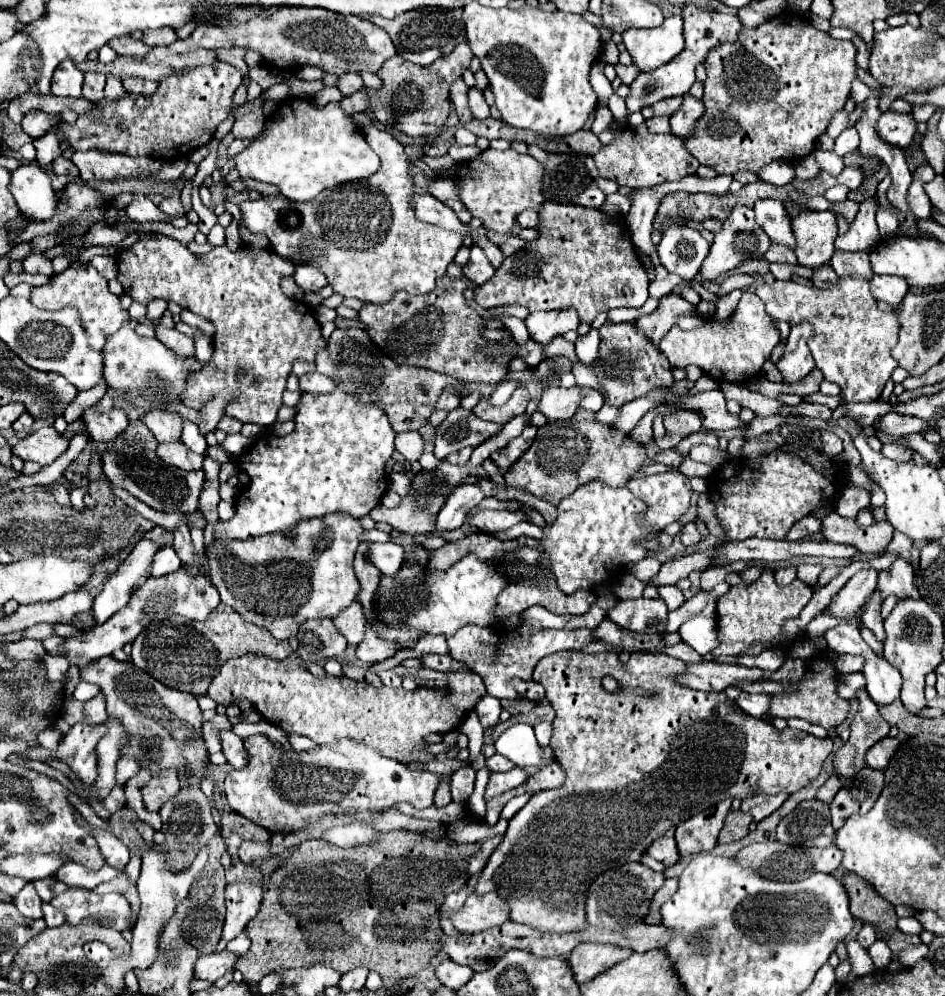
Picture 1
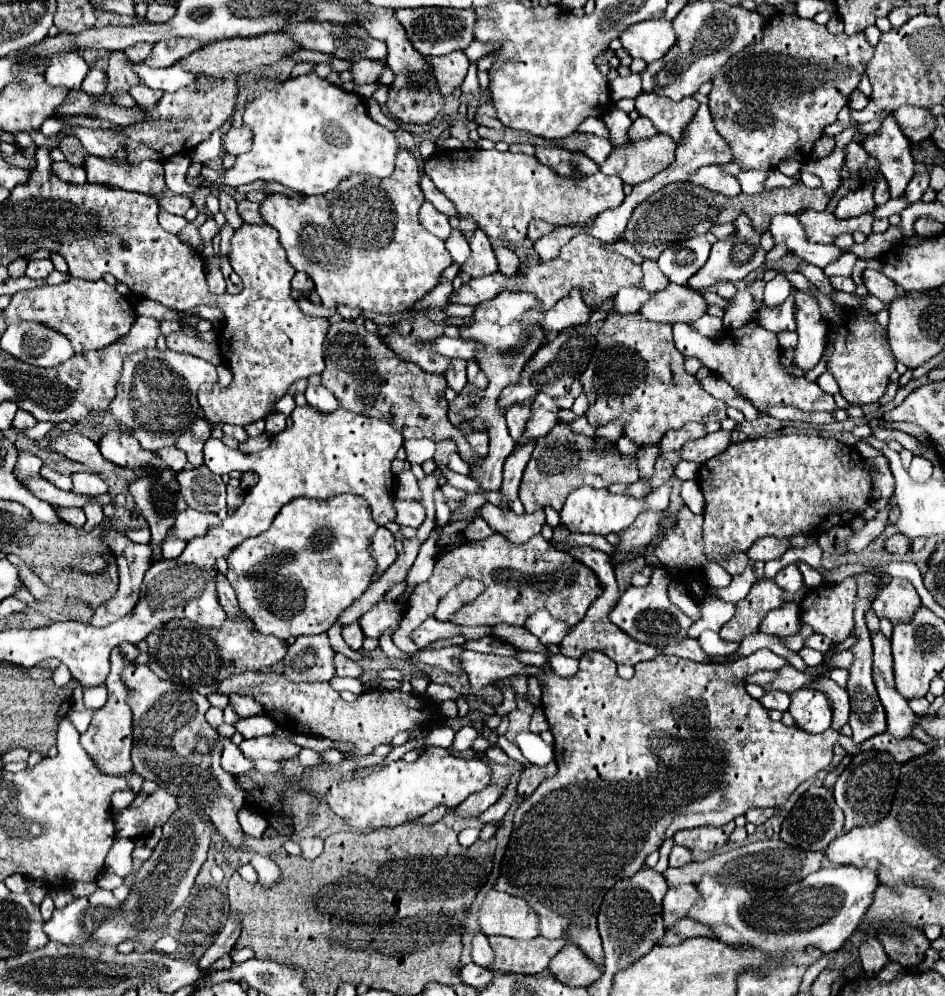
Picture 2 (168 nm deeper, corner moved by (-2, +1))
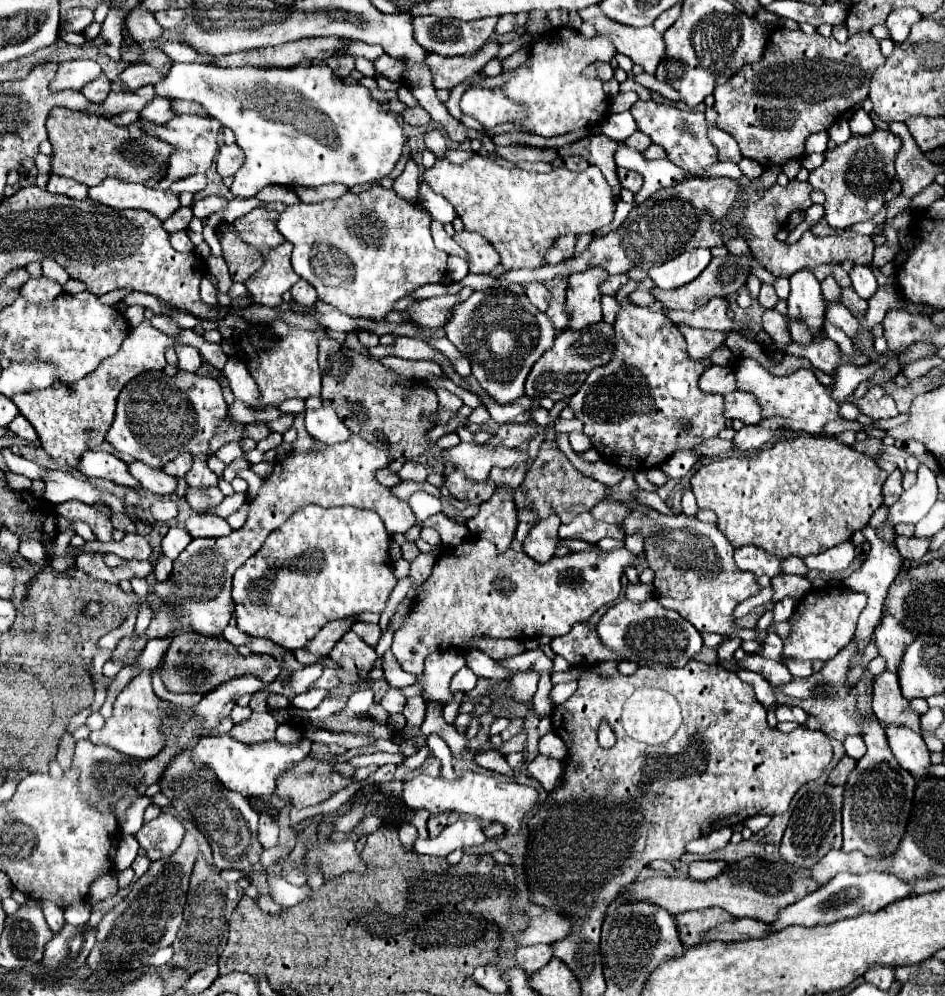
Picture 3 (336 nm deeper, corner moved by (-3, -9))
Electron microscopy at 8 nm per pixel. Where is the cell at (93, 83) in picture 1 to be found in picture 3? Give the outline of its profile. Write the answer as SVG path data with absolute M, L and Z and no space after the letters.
M102 74L100 78L96 78L94 82L88 82L84 88L82 88L82 94L92 100L92 102L104 102L106 96L110 92L110 80Z

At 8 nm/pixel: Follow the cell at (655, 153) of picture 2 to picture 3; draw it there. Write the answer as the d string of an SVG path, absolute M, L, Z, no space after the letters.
M618 168L618 176L620 176L620 184L622 188L628 188L630 192L638 192L642 188L642 176L634 170L626 170L626 168Z

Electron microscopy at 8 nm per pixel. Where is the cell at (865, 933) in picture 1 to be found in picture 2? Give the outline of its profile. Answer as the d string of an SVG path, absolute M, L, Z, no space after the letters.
M867 936L861 946L859 946L859 958L861 958L861 966L867 974L877 974L887 962L887 954L881 946L881 942L875 936Z

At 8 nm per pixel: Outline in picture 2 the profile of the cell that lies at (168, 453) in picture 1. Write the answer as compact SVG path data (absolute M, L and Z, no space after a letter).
M171 446L171 448L161 448L161 450L159 450L159 456L161 456L161 458L167 462L167 466L173 468L175 472L185 470L185 464L187 464L185 452L177 450L175 446Z

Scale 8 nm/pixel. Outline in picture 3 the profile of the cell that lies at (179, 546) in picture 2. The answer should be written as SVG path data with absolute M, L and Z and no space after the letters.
M172 526L168 530L168 534L162 538L162 552L164 552L164 556L174 560L190 544L190 540L192 540L192 536L184 528Z

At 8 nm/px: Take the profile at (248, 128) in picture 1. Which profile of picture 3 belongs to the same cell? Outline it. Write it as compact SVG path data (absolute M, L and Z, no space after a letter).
M230 144L230 146L220 146L218 150L218 158L216 158L216 170L218 170L218 176L220 178L226 178L226 176L234 176L236 170L242 166L244 162L244 154L242 150L238 150L236 144Z

